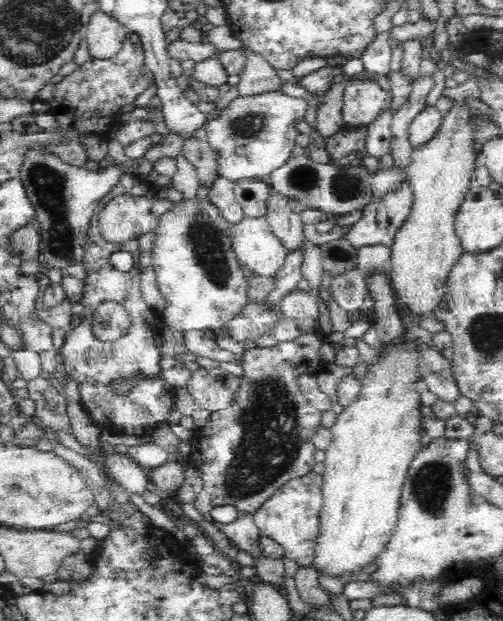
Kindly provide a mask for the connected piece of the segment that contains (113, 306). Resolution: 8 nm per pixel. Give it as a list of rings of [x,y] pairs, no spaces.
[[[103,302],[93,316],[93,331],[102,341],[119,341],[131,325],[131,317],[121,304]]]

